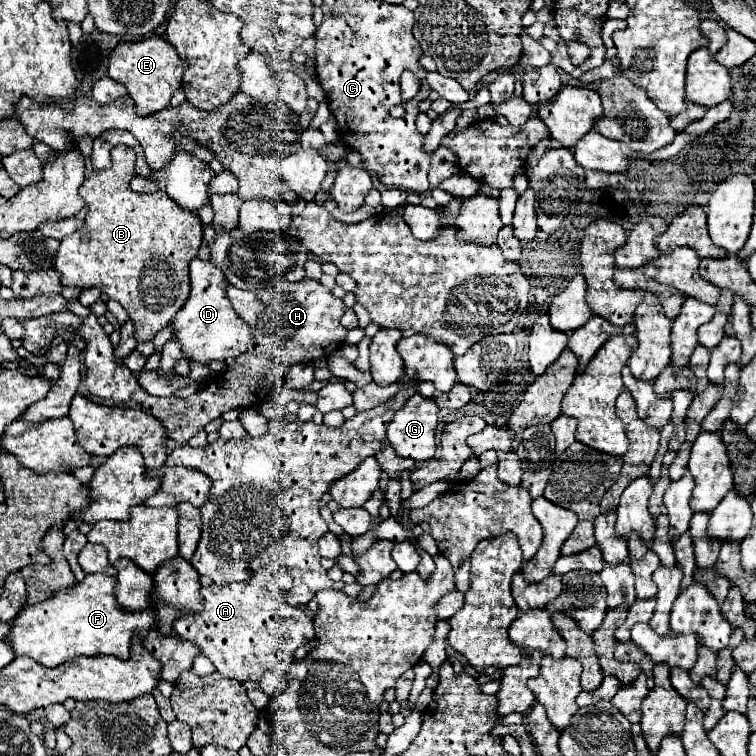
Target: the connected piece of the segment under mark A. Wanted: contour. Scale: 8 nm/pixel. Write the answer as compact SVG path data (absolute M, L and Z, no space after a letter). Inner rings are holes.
M267 565L265 569L261 569L253 579L249 579L249 581L245 581L245 583L229 583L229 585L209 585L209 587L201 587L201 595L203 595L203 611L201 613L179 613L177 615L177 621L173 623L173 629L175 629L175 633L181 637L181 639L189 639L189 641L193 641L199 649L201 649L201 653L205 653L211 661L213 661L213 665L215 665L215 669L221 673L221 675L225 675L225 677L229 677L229 679L237 679L237 681L259 681L261 677L263 677L263 673L265 671L275 671L275 673L287 673L287 669L291 667L291 663L293 663L293 655L295 655L295 651L303 645L303 643L307 643L307 641L311 641L313 637L315 637L315 631L313 631L313 619L311 617L307 617L304 611L312 611L308 605L300 605L299 607L293 607L293 608L299 608L302 611L299 611L299 609L291 609L291 611L285 611L283 615L281 615L281 611L279 611L279 621L277 621L277 599L280 599L279 601L283 601L280 603L289 605L285 600L285 593L289 591L289 589L281 589L281 590L273 590L271 589L271 575L275 575L275 573L279 573L279 575L283 575L283 567L281 565Z

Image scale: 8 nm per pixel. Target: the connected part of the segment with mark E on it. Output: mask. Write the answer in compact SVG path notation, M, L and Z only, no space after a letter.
M147 37L141 41L123 41L109 55L109 77L123 83L129 91L129 97L135 101L135 113L147 117L165 109L171 101L171 95L181 87L181 75L185 71L185 59L175 53L163 37Z

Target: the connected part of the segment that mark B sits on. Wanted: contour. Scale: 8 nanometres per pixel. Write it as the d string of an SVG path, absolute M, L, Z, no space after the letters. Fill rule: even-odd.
M117 145L111 153L109 169L93 169L87 173L83 185L79 187L79 195L85 199L87 215L85 227L65 237L55 255L55 269L61 273L63 285L73 287L99 287L111 299L119 301L127 311L129 319L135 323L137 339L153 339L157 331L161 331L177 309L187 301L191 293L189 283L189 263L197 257L197 249L203 241L203 225L195 213L183 211L175 201L165 193L135 193L129 187L129 181L135 177L135 151L127 145Z

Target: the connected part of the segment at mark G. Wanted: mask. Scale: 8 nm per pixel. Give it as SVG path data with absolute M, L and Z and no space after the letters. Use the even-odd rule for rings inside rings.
M415 393L395 413L387 427L387 439L401 457L425 461L435 455L435 427L439 407L433 399Z

